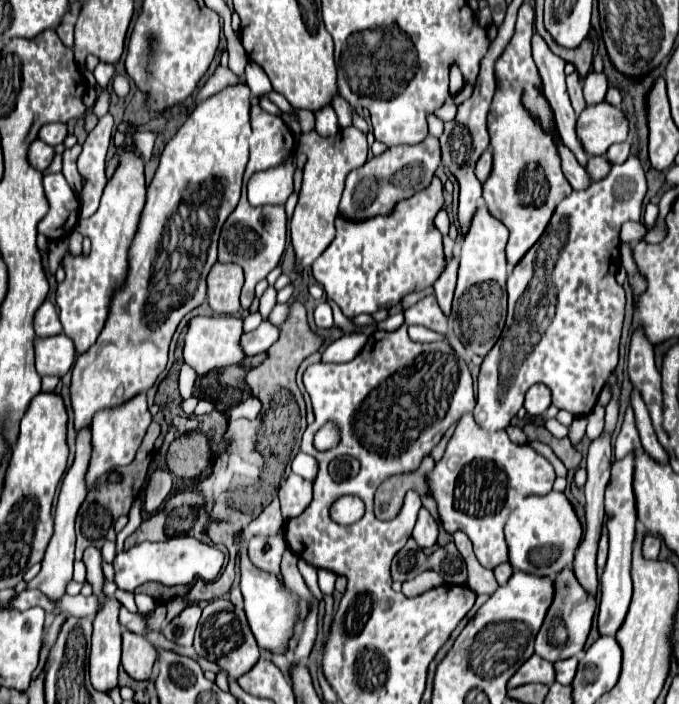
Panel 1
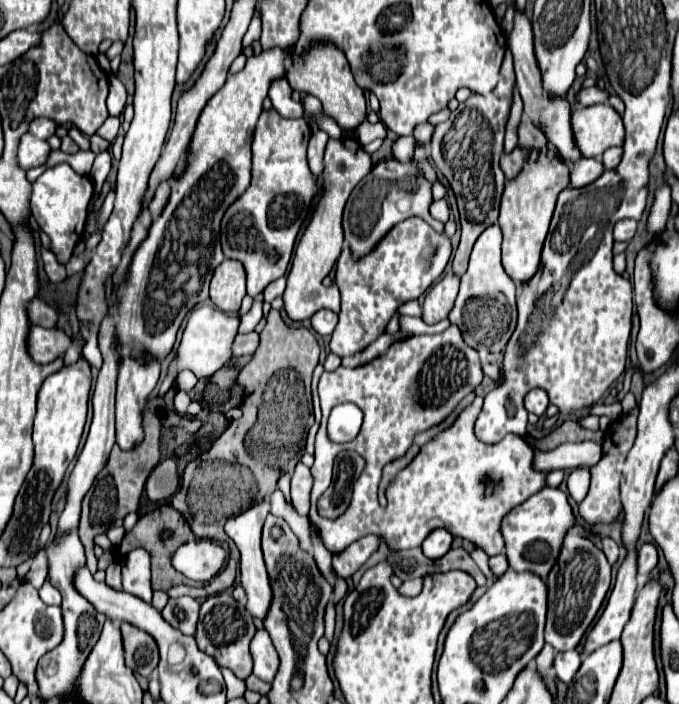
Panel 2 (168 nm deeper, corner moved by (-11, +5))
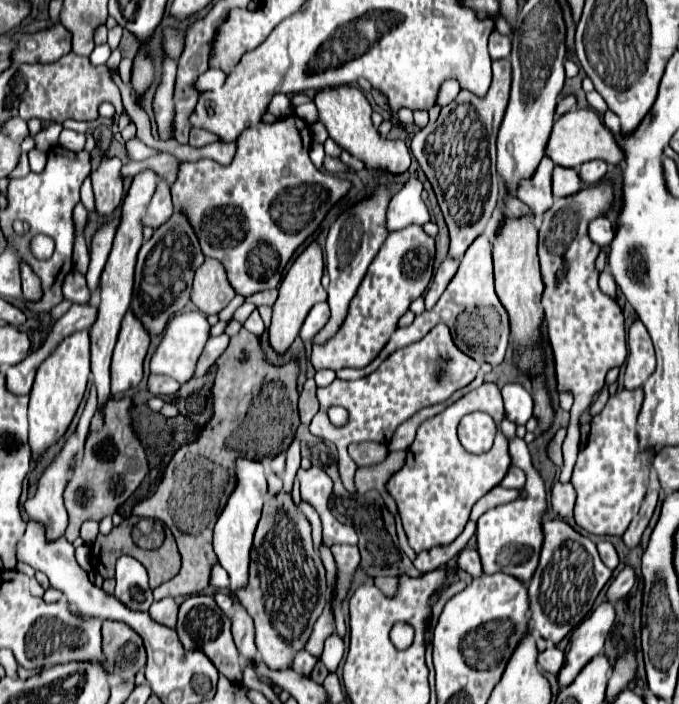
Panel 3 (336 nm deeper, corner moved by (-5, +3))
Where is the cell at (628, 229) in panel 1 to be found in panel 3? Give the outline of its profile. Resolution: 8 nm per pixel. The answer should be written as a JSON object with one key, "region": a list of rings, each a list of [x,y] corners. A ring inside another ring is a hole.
{"region":[[[597,217],[595,221],[591,221],[591,225],[589,225],[589,237],[597,245],[607,247],[613,241],[613,235],[615,235],[615,229],[613,229],[613,225],[611,225],[611,221],[607,217]]]}

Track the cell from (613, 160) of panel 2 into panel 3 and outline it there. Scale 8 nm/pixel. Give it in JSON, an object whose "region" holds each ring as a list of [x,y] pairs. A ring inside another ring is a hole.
{"region":[[[601,159],[589,161],[589,163],[585,163],[585,165],[579,167],[579,175],[581,175],[581,179],[583,179],[585,185],[597,183],[605,173],[607,173],[607,163],[601,161]]]}

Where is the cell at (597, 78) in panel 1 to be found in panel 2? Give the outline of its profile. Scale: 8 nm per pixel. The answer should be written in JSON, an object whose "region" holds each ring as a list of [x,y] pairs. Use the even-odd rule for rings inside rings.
{"region":[[[589,87],[589,89],[579,89],[575,99],[577,103],[581,103],[583,107],[589,107],[589,105],[597,105],[597,103],[605,103],[609,97],[607,91],[601,91],[599,87]]]}

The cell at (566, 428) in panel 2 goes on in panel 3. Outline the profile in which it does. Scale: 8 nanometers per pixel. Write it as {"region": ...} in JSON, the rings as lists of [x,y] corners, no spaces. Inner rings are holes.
{"region":[[[561,427],[561,429],[555,433],[555,437],[549,441],[549,445],[547,445],[547,457],[549,457],[557,467],[563,465],[563,457],[561,457],[561,443],[563,443],[563,439],[565,439],[565,433],[567,433],[567,429]]]}

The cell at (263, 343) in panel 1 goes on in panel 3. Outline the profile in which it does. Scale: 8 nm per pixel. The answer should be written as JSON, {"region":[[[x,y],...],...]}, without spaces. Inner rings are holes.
{"region":[[[219,335],[219,337],[211,337],[205,345],[205,351],[203,355],[199,357],[199,363],[197,363],[197,371],[195,371],[195,377],[203,377],[207,373],[207,369],[211,365],[215,365],[215,359],[223,355],[225,347],[229,347],[229,335]]]}

